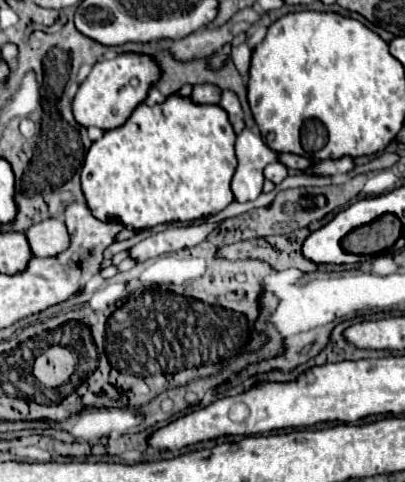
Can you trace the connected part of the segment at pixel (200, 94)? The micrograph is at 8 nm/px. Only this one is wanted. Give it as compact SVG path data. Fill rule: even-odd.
M200 84L200 86L194 86L194 92L192 92L192 100L198 102L198 104L218 104L220 102L220 88L214 86L214 84Z

